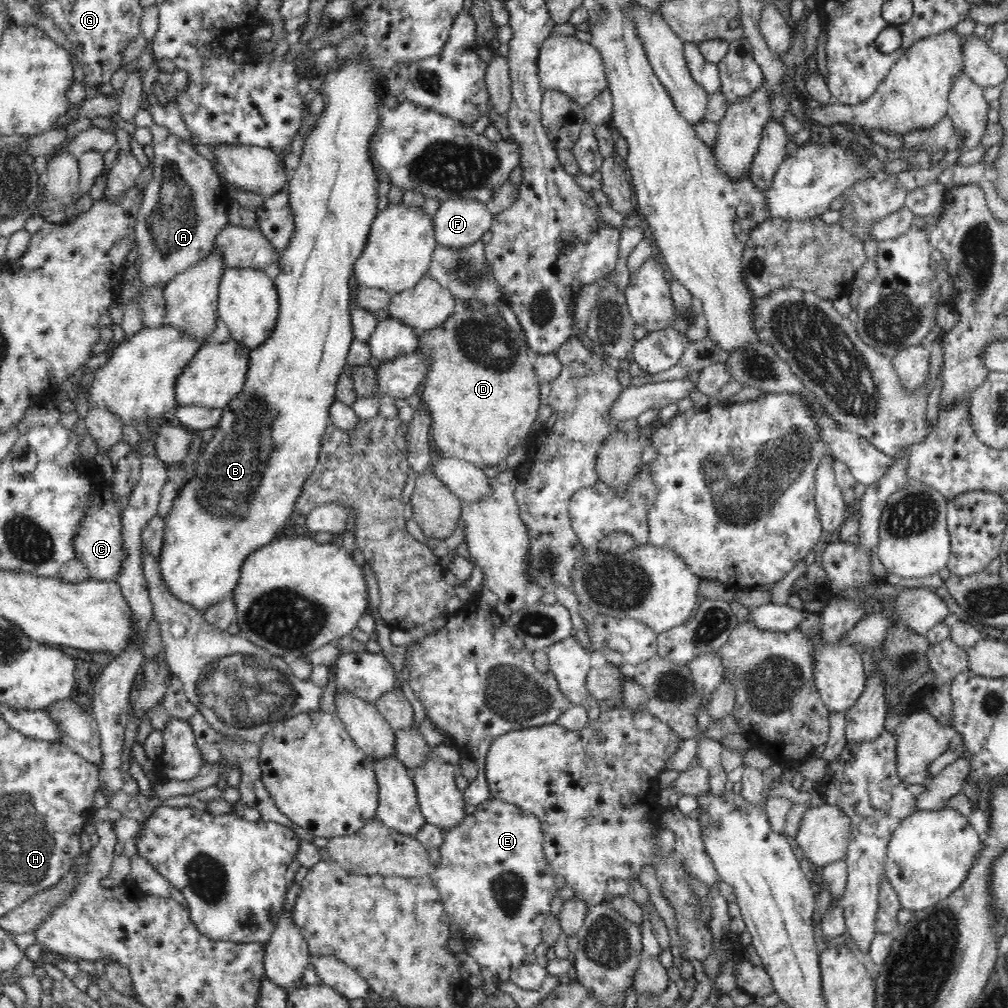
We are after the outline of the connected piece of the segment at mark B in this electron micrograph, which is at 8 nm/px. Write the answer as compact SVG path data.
M351 61L348 65L341 65L338 69L326 74L319 92L325 94L326 102L323 112L316 122L316 128L306 136L302 156L298 160L298 166L287 184L289 191L290 208L294 215L295 230L290 244L285 248L280 257L278 276L275 278L276 289L278 290L280 312L276 320L276 328L272 336L266 340L262 346L258 346L249 352L249 365L246 371L245 383L242 387L243 392L230 400L230 404L224 408L220 420L217 422L214 436L206 446L206 452L200 456L194 474L187 474L187 481L178 490L169 514L164 517L165 527L163 532L164 544L159 556L159 567L162 578L168 590L182 602L196 607L198 610L210 608L212 604L218 604L224 598L230 598L234 587L240 578L239 572L244 564L244 559L258 548L270 544L276 539L276 532L288 522L289 516L295 510L298 495L302 492L302 487L306 479L315 471L319 464L319 452L323 443L323 436L328 426L332 423L330 418L330 406L336 402L337 382L342 371L345 371L347 356L350 346L354 342L354 327L352 327L350 304L351 290L350 278L354 275L354 264L365 249L366 241L369 237L370 227L378 214L377 188L383 185L377 177L374 165L369 153L369 144L374 134L378 121L378 107L382 106L382 96L386 93L383 84L373 84L372 67L366 61Z

